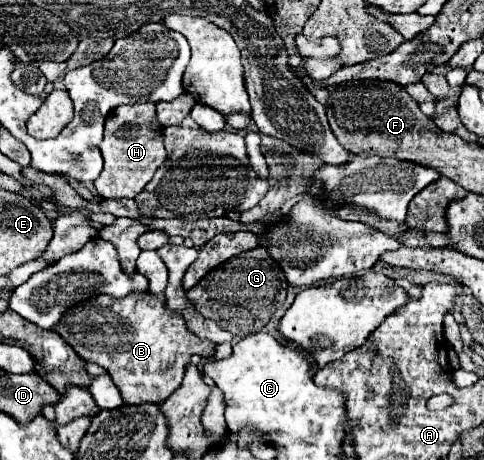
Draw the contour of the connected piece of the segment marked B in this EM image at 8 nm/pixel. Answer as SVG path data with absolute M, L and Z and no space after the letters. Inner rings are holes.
M139 292L123 298L113 298L113 296L97 296L97 298L87 298L63 314L63 320L53 328L85 362L93 362L101 368L105 368L119 388L125 404L145 404L153 402L159 404L167 400L183 382L185 368L191 360L191 356L205 356L211 358L215 354L217 344L211 340L201 340L195 334L191 334L185 328L185 322L181 316L167 314L165 310L165 298L163 296L151 296L149 292Z

